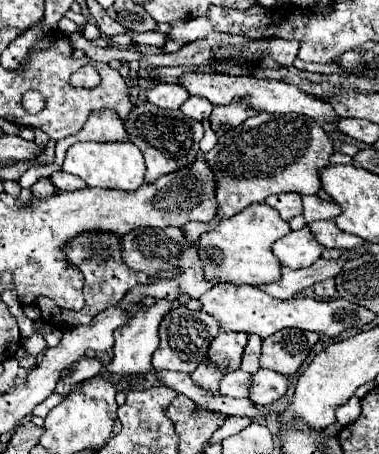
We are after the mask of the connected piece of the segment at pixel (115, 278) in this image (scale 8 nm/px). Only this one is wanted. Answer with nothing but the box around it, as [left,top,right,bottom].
[37,230,149,330]

